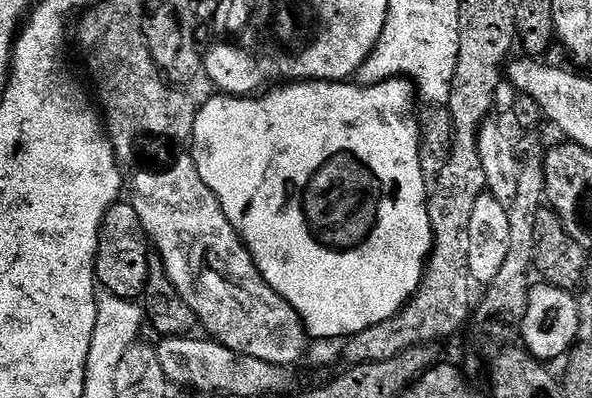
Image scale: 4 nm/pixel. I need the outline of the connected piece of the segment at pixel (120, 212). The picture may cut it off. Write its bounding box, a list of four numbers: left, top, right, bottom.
[97,203,151,301]

